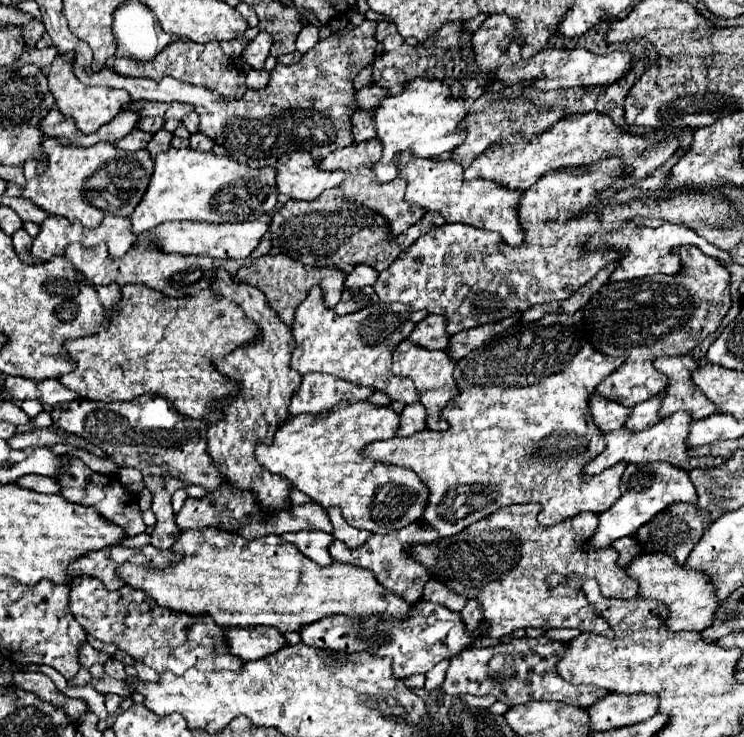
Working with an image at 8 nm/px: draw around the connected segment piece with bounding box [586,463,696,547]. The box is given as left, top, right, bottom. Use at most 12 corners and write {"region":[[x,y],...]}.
{"region":[[630,463],[622,495],[588,545],[610,547],[676,501],[696,503],[688,471]]}

